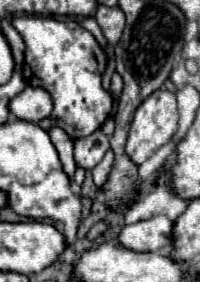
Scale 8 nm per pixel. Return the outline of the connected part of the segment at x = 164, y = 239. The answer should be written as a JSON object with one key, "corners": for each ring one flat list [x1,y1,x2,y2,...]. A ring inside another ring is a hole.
{"corners":[[155,215,147,221,125,225,119,235,119,245,137,253,157,251,171,243,171,225,165,215]]}

